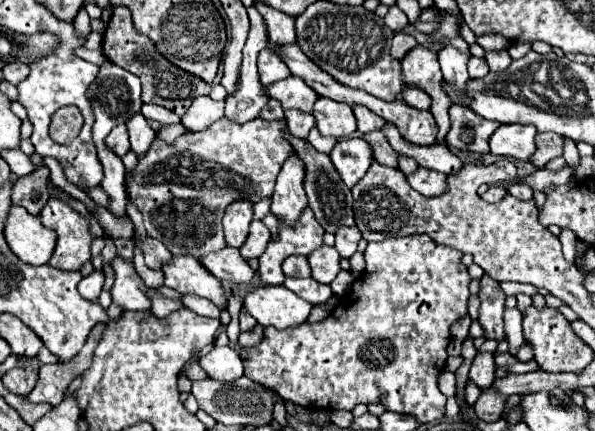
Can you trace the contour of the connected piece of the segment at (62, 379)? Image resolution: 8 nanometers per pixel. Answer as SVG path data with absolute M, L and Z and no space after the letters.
M76 356L70 364L42 364L36 388L30 392L30 402L48 402L58 406L70 386L70 382L88 366L86 356Z

